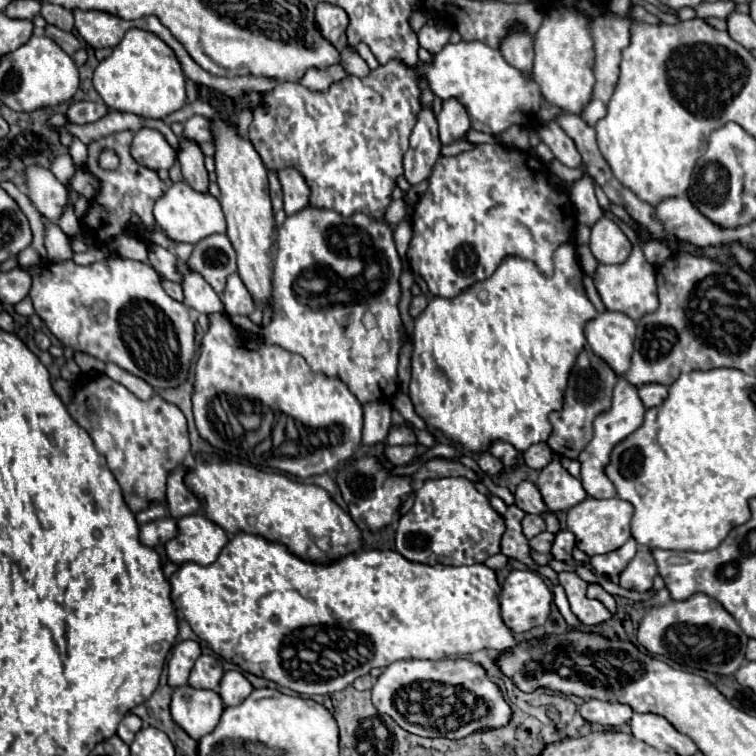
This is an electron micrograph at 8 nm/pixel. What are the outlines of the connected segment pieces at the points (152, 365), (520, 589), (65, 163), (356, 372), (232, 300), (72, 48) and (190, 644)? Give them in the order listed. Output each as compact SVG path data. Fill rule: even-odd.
M111 255L109 259L97 261L87 267L75 265L73 261L47 263L45 267L29 269L29 273L33 275L29 293L29 297L33 299L33 307L45 321L47 329L65 347L97 357L103 363L115 363L131 375L147 381L153 389L175 389L187 381L197 351L195 323L191 319L191 311L165 293L159 275L151 265Z
M511 571L501 591L503 623L515 631L527 631L543 625L551 611L553 595L535 571Z
M69 154L58 156L51 163L51 173L63 184L66 184L67 179L73 175L73 169L75 165Z
M305 207L287 217L277 231L273 271L275 307L271 323L261 329L263 343L297 353L313 371L341 379L361 403L385 397L391 401L399 391L397 361L403 347L403 323L399 315L401 271L403 265L395 249L393 229L387 223L375 223L375 219L359 213L343 217L337 211ZM367 315L373 317L371 327L365 323Z
M237 273L227 277L227 287L221 299L229 315L251 315L255 311L255 303Z
M47 25L45 29L45 35L51 37L67 55L73 55L75 51L81 49L81 43L79 39L73 35L73 33L67 33L67 31L61 31L59 27L53 27L53 25Z
M181 641L181 643L175 645L171 659L167 663L171 687L187 685L187 677L189 677L191 667L197 661L199 655L201 655L201 647L199 647L197 641Z

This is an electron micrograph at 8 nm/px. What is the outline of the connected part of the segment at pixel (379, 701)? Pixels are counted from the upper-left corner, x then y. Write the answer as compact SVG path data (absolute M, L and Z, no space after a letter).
M467 659L395 661L379 675L371 693L373 693L373 705L379 713L389 715L401 729L419 737L429 737L429 739L435 739L435 737L463 739L479 731L493 731L499 727L507 727L507 723L511 723L513 719L513 709L505 701L503 691L487 677L487 671L479 663L473 663Z

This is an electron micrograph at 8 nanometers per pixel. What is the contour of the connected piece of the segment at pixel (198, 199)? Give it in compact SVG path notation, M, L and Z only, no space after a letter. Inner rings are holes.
M187 181L173 183L165 191L165 195L155 203L153 215L155 215L155 221L161 227L161 231L177 243L193 243L195 245L213 233L225 233L225 217L221 213L219 201L209 191L207 193L195 191Z

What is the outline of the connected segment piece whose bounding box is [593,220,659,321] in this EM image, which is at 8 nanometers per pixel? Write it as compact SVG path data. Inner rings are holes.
M618 220L618 224L633 244L633 251L627 257L627 261L623 261L623 263L617 263L617 265L603 265L601 263L593 275L593 281L595 281L595 287L609 311L625 313L627 317L637 321L645 313L651 313L651 311L655 311L655 307L659 307L659 297L655 295L655 291L657 291L655 269L651 263L647 263L647 259L643 255L643 247L641 247L636 233L622 221Z

